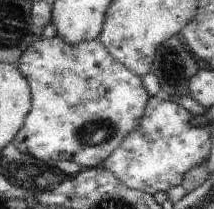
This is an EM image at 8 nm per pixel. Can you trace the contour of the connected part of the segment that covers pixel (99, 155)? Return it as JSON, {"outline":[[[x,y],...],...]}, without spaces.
{"outline":[[[58,35],[38,40],[26,50],[19,68],[31,87],[33,106],[16,141],[22,141],[33,157],[54,163],[72,160],[87,169],[102,166],[112,152],[119,149],[127,135],[142,123],[150,95],[146,93],[141,77],[120,63],[99,39],[75,46]]]}

